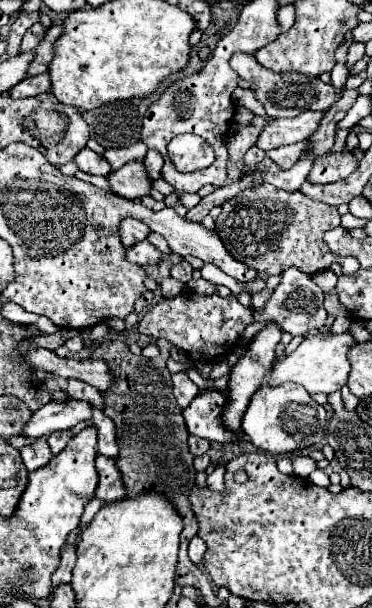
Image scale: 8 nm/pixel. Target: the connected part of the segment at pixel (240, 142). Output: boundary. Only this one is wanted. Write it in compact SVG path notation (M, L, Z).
M254 117L252 125L244 127L244 125L234 125L230 129L230 137L228 137L228 151L230 151L230 161L232 163L240 163L244 161L244 153L254 145L256 137L260 135L262 127L268 123L268 119L264 117Z

